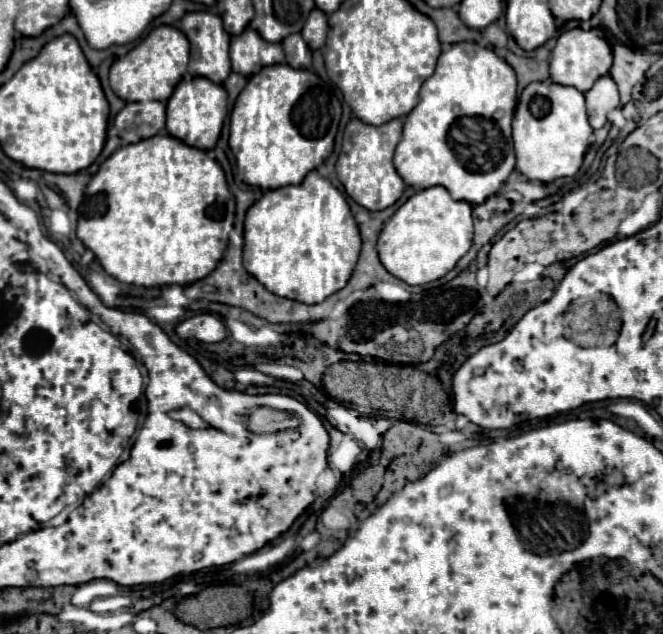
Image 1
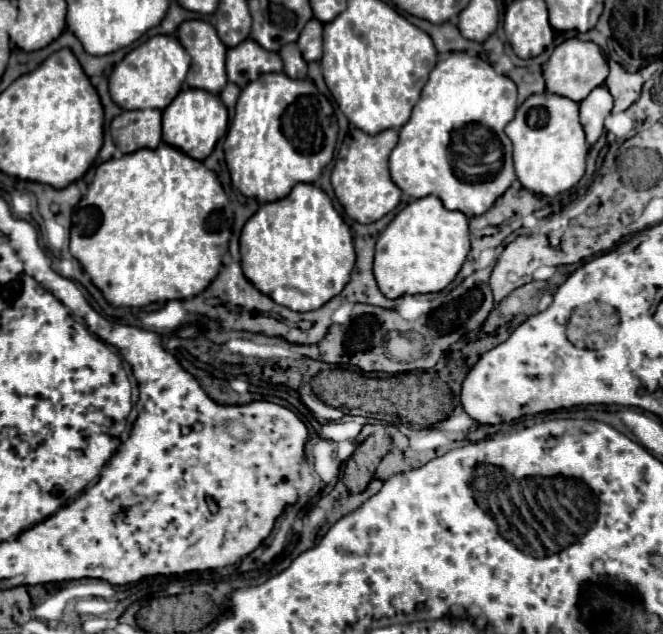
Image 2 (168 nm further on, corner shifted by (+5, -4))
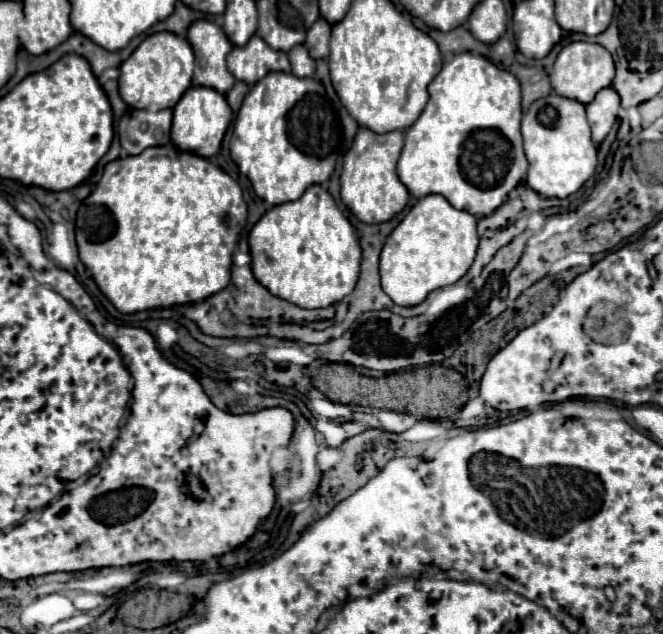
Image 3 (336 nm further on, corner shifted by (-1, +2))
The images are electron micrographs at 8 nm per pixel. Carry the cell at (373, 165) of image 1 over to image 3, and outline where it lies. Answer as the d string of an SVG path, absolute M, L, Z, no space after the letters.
M360 129L354 137L352 147L344 155L342 161L342 175L340 175L340 187L342 187L342 201L362 223L382 223L390 221L396 213L400 213L408 203L408 189L396 175L396 161L400 157L404 145L404 133L402 131L390 131L390 133L374 133L370 129Z

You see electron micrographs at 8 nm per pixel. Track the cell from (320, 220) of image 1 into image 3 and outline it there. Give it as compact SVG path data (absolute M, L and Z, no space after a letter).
M310 185L296 201L266 211L248 235L254 277L276 297L304 309L338 303L352 293L360 273L360 243L354 227L322 185Z

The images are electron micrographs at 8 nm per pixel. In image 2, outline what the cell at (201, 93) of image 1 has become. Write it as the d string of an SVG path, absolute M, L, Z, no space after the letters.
M182 89L162 113L162 141L198 161L204 161L212 153L216 141L226 133L226 129L228 111L224 103L202 89Z

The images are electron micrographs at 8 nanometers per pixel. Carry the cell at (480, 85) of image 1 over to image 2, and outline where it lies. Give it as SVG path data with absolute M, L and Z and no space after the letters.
M450 53L450 55L442 57L442 59L436 63L436 67L432 69L428 83L426 83L424 89L422 89L422 97L420 97L420 101L418 101L418 103L414 105L414 109L412 109L410 121L400 129L400 141L398 141L398 145L396 145L396 147L392 149L392 153L390 153L389 171L392 181L394 181L406 195L410 195L410 197L414 197L414 199L428 197L428 195L436 195L436 197L444 203L446 209L450 209L450 211L460 211L460 213L464 213L466 217L476 217L476 215L486 213L486 211L494 205L494 201L496 201L500 195L504 195L504 191L516 181L516 173L514 173L514 165L512 165L512 141L510 141L510 139L506 137L506 133L504 133L504 127L514 119L516 107L518 107L518 105L516 105L516 85L514 85L514 81L508 79L506 75L498 75L498 73L492 69L490 63L482 61L480 57L470 57L470 55L466 55L466 53Z

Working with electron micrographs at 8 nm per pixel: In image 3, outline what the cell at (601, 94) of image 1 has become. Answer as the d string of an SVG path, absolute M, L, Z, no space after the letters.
M612 87L600 89L600 93L596 93L594 101L590 101L586 105L594 143L600 143L608 135L608 131L612 129L612 125L616 121L618 109L620 109L620 97Z

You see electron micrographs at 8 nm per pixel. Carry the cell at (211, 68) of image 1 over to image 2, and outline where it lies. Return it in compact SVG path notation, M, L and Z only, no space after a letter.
M198 19L184 21L178 29L178 41L192 57L186 83L190 87L202 87L204 91L218 95L228 79L224 69L226 45L222 45L214 27Z

